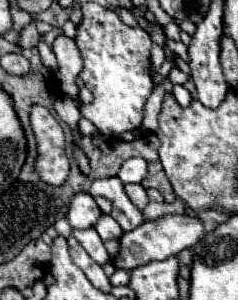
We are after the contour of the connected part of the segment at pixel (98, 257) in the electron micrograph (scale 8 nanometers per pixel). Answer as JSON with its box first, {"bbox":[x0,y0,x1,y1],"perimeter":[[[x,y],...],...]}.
{"bbox":[72,227,110,265],"perimeter":[[[88,227],[88,229],[76,229],[72,235],[76,237],[76,241],[84,247],[84,251],[86,251],[98,265],[106,265],[106,263],[110,261],[110,257],[106,255],[104,241],[100,239],[100,235],[96,233],[94,227]]]}

